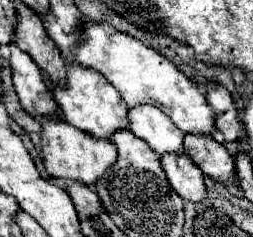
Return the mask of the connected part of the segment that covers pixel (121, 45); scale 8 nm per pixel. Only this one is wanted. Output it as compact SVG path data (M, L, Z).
M84 23L84 41L74 49L74 57L82 67L102 73L122 95L128 107L154 105L162 109L172 123L190 135L214 135L216 115L206 103L200 87L178 71L164 55L146 47L142 41L118 33L108 23Z

